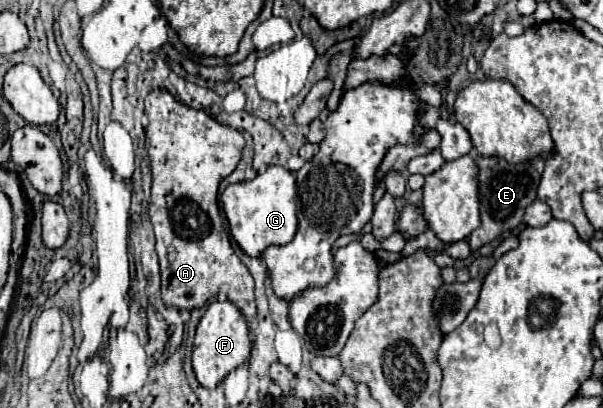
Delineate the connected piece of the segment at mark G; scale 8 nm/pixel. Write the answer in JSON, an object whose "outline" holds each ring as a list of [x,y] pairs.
{"outline":[[[270,166],[250,182],[228,186],[222,194],[222,210],[228,218],[232,238],[248,256],[262,256],[270,244],[288,244],[298,226],[296,182],[292,172],[282,166]]]}

